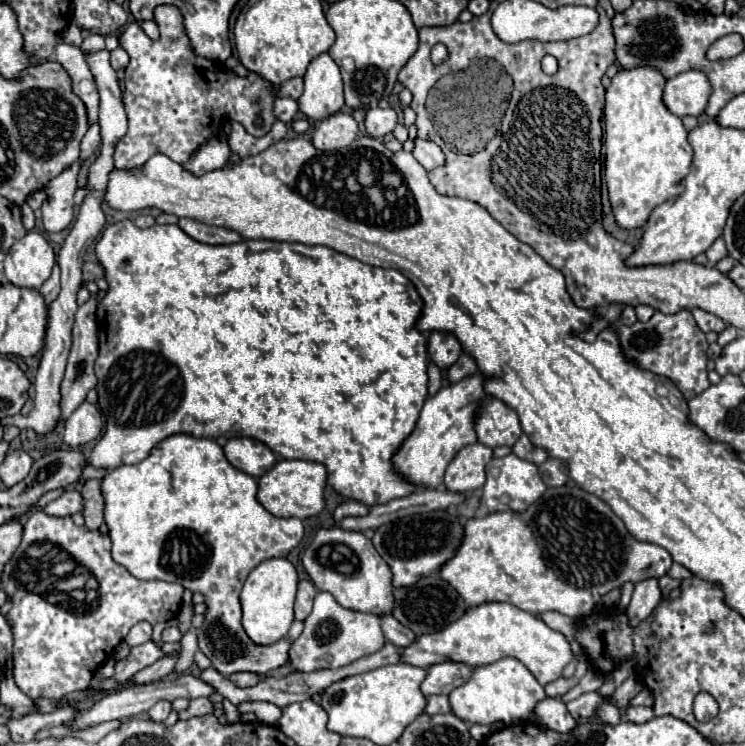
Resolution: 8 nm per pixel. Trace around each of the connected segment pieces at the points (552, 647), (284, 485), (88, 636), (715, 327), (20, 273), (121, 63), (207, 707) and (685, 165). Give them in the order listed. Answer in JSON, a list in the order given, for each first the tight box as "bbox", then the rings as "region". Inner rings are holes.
[{"bbox":[400,603,572,685],"region":[[[482,603],[468,609],[460,619],[436,633],[426,633],[416,637],[414,643],[400,649],[404,651],[404,663],[416,667],[430,667],[434,663],[456,661],[468,667],[480,667],[494,663],[502,657],[514,657],[522,661],[530,673],[538,679],[540,685],[546,685],[562,677],[562,669],[572,661],[570,643],[566,637],[550,629],[544,621],[534,615],[510,605],[510,603]]]},{"bbox":[258,459,326,519],"region":[[[280,459],[268,473],[258,479],[258,501],[266,511],[276,517],[306,519],[324,509],[326,467],[314,461],[288,461]]]},{"bbox":[2,509,184,699],"region":[[[42,509],[34,511],[26,523],[24,523],[24,535],[22,535],[22,541],[18,545],[18,549],[14,551],[12,559],[4,565],[4,573],[2,573],[2,589],[4,593],[8,595],[8,599],[12,601],[12,607],[6,615],[6,619],[10,621],[12,625],[12,633],[14,633],[14,681],[16,685],[28,695],[28,697],[54,697],[54,699],[60,699],[72,691],[82,691],[90,685],[96,669],[108,661],[112,655],[114,655],[114,647],[128,635],[128,631],[138,623],[138,621],[148,621],[150,625],[156,625],[160,621],[166,621],[166,619],[172,619],[178,615],[180,611],[180,597],[184,593],[184,587],[180,587],[178,583],[166,583],[166,581],[140,581],[136,579],[126,567],[122,567],[120,563],[116,563],[112,557],[110,557],[110,537],[108,535],[102,535],[100,531],[88,531],[86,527],[78,527],[72,523],[70,517],[50,517],[46,515]],[[86,577],[84,585],[82,587],[72,587],[72,589],[80,589],[84,597],[78,599],[78,591],[60,591],[56,589],[56,583],[58,581],[72,581],[72,579],[80,579]]]},{"bbox":[692,309,728,333],"region":[[[692,309],[692,315],[694,315],[698,327],[700,327],[704,333],[710,333],[710,331],[720,333],[720,331],[724,331],[724,327],[728,327],[720,317],[716,317],[716,315],[712,315],[712,313],[706,313],[706,311],[702,311],[702,309]]]},{"bbox":[4,231,56,289],"region":[[[28,231],[4,259],[4,275],[16,287],[40,289],[56,263],[54,249],[40,231]]]},{"bbox":[110,47,128,71],"region":[[[118,47],[118,49],[114,49],[112,53],[110,53],[110,63],[112,63],[112,67],[118,71],[118,69],[124,69],[126,65],[128,65],[128,53],[122,49],[122,47]]]},{"bbox":[178,697,212,721],"region":[[[202,697],[202,699],[192,699],[190,701],[190,707],[186,711],[180,711],[178,713],[178,719],[186,721],[186,719],[192,719],[192,717],[204,717],[204,715],[210,715],[212,713],[212,703],[210,699]]]},{"bbox":[604,67,692,229],"region":[[[634,67],[620,69],[612,77],[612,85],[606,89],[606,105],[604,105],[604,147],[606,147],[606,163],[604,175],[608,183],[608,195],[612,203],[612,211],[620,227],[632,229],[642,227],[650,215],[650,211],[668,201],[670,197],[682,191],[680,181],[688,175],[692,165],[692,147],[686,141],[688,131],[682,125],[682,119],[672,115],[662,101],[664,93],[664,75],[656,71],[656,67]]]}]

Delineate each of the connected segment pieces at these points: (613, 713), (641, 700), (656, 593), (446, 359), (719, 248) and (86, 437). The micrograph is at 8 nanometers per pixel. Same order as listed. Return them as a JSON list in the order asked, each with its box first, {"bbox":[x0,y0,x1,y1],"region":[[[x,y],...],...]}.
[{"bbox":[596,703,622,725],"region":[[[602,703],[602,707],[598,709],[598,713],[596,713],[604,723],[608,723],[608,725],[616,725],[616,723],[620,723],[620,719],[622,719],[622,711],[616,707],[616,705],[612,705],[612,703]]]},{"bbox":[628,688,654,707],"region":[[[644,688],[632,701],[628,704],[631,706],[649,706],[652,707],[654,703],[654,697],[652,692],[648,688]]]},{"bbox":[628,579,662,625],"region":[[[644,579],[640,583],[636,583],[632,601],[628,605],[628,617],[630,617],[630,625],[638,625],[640,621],[644,621],[652,609],[660,603],[662,593],[658,587],[658,579]]]},{"bbox":[428,331,462,369],"region":[[[432,331],[428,337],[428,355],[440,369],[448,369],[462,355],[462,345],[452,333]]]},{"bbox":[706,237,728,265],"region":[[[720,237],[720,239],[716,239],[714,243],[712,243],[712,247],[706,251],[706,257],[708,257],[708,261],[710,261],[710,265],[716,265],[720,259],[724,259],[728,255],[728,251],[726,251],[726,243],[724,243],[724,239]]]},{"bbox":[64,401,104,447],"region":[[[84,401],[66,421],[64,421],[64,443],[70,447],[80,447],[94,441],[104,427],[104,419],[100,411]]]}]

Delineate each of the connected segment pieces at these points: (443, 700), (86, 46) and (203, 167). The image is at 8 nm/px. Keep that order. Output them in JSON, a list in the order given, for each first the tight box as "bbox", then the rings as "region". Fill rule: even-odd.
[{"bbox":[424,695,450,715],"region":[[[430,695],[424,707],[426,715],[436,715],[436,713],[448,713],[450,711],[450,703],[446,695]]]},{"bbox":[80,35,105,53],"region":[[[88,35],[80,47],[84,53],[88,51],[100,51],[105,49],[105,37],[102,35]]]},{"bbox":[182,139,228,175],"region":[[[208,139],[196,155],[192,155],[190,161],[182,163],[182,167],[188,167],[192,175],[204,175],[204,171],[214,171],[216,167],[224,167],[228,161],[228,143],[226,139]]]}]

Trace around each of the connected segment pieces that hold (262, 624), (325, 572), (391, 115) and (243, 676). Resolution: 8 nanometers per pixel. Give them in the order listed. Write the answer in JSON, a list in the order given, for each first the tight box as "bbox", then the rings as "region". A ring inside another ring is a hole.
[{"bbox":[240,557,298,645],"region":[[[274,557],[262,561],[248,575],[240,601],[242,601],[242,625],[248,637],[258,645],[270,645],[282,639],[294,621],[294,597],[298,587],[298,571],[286,557]]]},{"bbox":[302,527,392,615],"region":[[[342,527],[318,529],[312,543],[302,555],[302,563],[312,583],[320,591],[328,591],[334,599],[352,611],[386,615],[392,611],[392,573],[378,551],[372,547],[372,541],[360,531],[346,531]]]},{"bbox":[366,107,398,137],"region":[[[392,107],[388,109],[368,109],[366,113],[366,131],[372,137],[384,137],[386,133],[392,133],[394,127],[398,125],[398,115]]]},{"bbox":[230,673,260,687],"region":[[[236,673],[236,675],[230,675],[230,679],[240,685],[240,687],[248,687],[248,685],[256,685],[260,681],[260,675],[254,675],[254,673]]]}]

